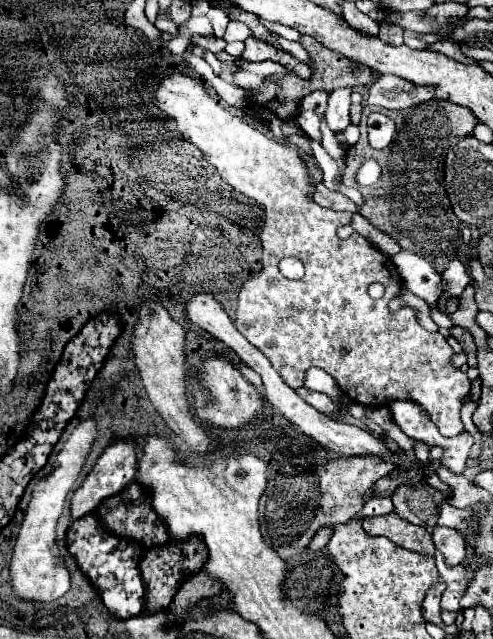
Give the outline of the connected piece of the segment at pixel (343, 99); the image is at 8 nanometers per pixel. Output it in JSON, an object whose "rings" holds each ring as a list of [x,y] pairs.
{"rings":[[[346,86],[346,88],[336,88],[330,92],[330,102],[328,102],[328,108],[326,108],[326,122],[328,122],[328,128],[332,132],[340,132],[340,130],[346,130],[346,126],[350,124],[350,94],[352,94],[352,88]]]}

